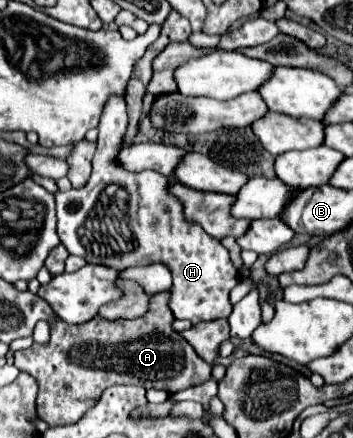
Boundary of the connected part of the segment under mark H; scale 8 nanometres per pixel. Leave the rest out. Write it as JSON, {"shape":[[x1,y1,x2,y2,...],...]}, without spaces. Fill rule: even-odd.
{"shape":[[110,96,110,100,104,104,104,110,102,110,102,120,98,124,98,150,96,150,96,156,94,156,94,170,92,170,92,176,90,180,82,186,82,188,72,188,68,192,56,192,56,208,58,208,58,236,62,240,62,244,68,248,70,254,74,256,82,256,88,264,108,264,108,268,118,268,118,270,124,270,124,268,132,268,132,266,148,266,148,264,164,264,170,272,172,272,172,286,170,286,170,310,174,314,174,318,184,318,184,320,190,320,192,324,200,324,200,322,210,322,210,320,218,320,218,318,228,318,230,312,232,312,232,304,230,304,230,290,238,284,240,280,240,272,234,268,232,260,230,260,230,254,228,250,220,244,220,240,214,240,210,234,204,232,204,228,200,224,194,224,192,220,188,220,182,212,182,202,176,198,176,196,170,196,170,178,168,176,162,176,158,172,152,172,152,170,146,170,146,172,140,172,140,174,132,174,132,172,126,172,122,168,116,168,114,166,114,150,120,150,120,144,122,144,122,138,124,138,124,130,126,130,126,104,124,104,124,96]]}

